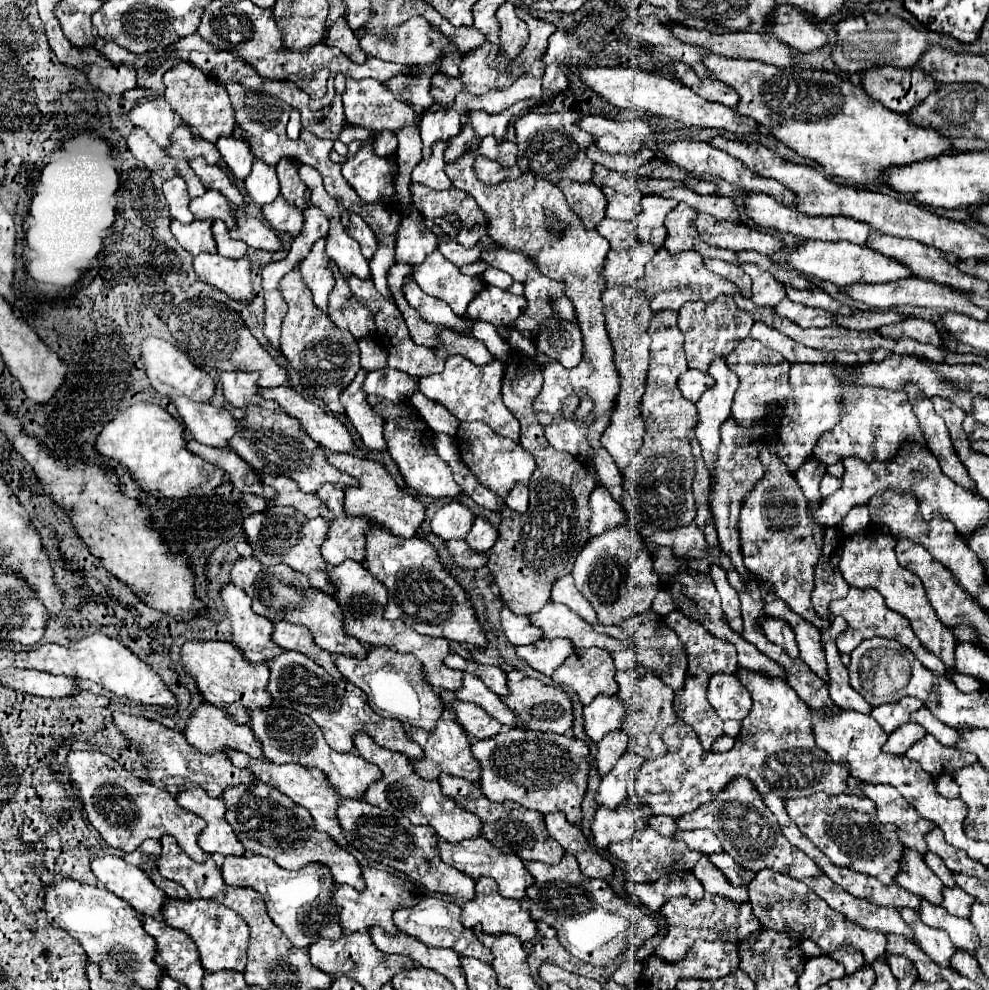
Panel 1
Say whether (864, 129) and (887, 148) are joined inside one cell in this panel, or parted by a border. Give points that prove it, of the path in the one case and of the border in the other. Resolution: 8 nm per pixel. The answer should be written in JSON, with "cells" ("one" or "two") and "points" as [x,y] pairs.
{"cells":"one","points":[[876,138]]}

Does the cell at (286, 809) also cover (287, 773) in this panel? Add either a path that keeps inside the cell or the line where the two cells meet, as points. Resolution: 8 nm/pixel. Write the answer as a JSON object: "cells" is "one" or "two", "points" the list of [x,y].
{"cells":"two","points":[[256,780],[279,790],[296,804],[307,808],[314,819],[317,829],[328,834],[341,847],[345,847]]}

